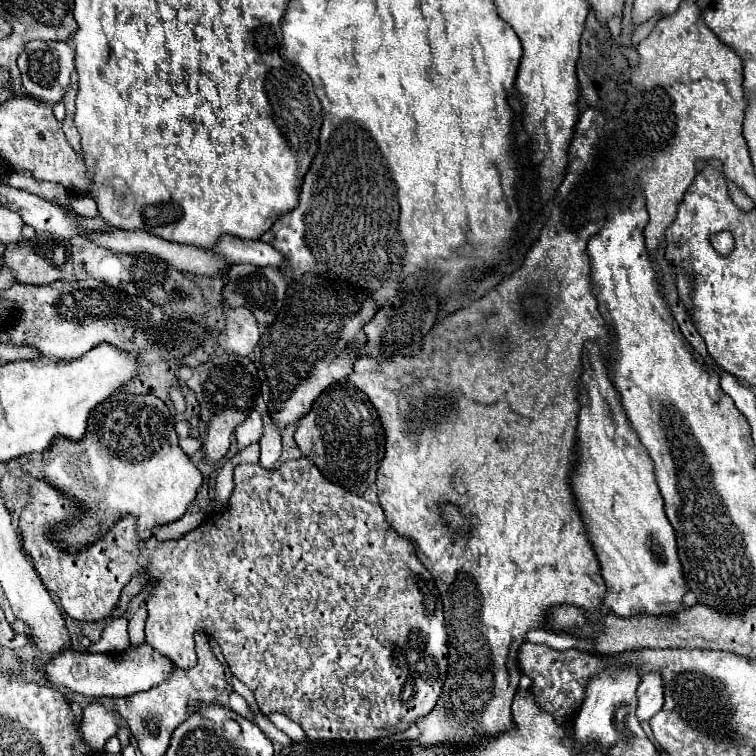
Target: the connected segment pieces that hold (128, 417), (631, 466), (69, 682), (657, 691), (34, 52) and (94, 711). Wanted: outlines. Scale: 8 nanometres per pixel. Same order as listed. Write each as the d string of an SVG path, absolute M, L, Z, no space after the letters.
M128 392L114 394L102 406L96 406L88 418L88 430L84 440L70 442L70 440L56 440L40 460L30 460L24 466L24 472L32 478L42 478L48 484L56 486L56 490L74 496L84 506L84 518L74 522L72 526L62 526L54 532L54 538L68 546L70 550L80 550L86 544L92 544L100 538L100 530L108 530L118 518L126 514L134 514L138 518L138 534L142 540L148 540L154 534L156 526L166 526L180 520L186 508L194 502L196 492L202 484L200 470L190 462L190 458L180 450L178 436L174 430L172 414L166 404L152 396L136 396Z
M590 342L590 350L586 350L582 386L580 386L580 414L578 414L578 466L572 474L572 490L576 490L576 504L584 516L588 526L588 536L602 566L602 578L606 582L606 596L602 604L610 608L620 618L628 616L676 616L684 610L684 596L688 594L686 580L682 576L682 566L678 558L676 534L670 526L664 500L656 486L654 466L648 458L644 446L636 438L624 408L620 404L618 392L608 378L608 370L602 360L602 352L596 344Z
M142 644L138 648L126 648L124 652L120 652L118 656L112 654L90 654L90 652L82 652L82 650L64 650L58 656L54 656L48 664L46 664L46 674L50 678L50 682L54 684L62 684L78 694L84 696L130 696L136 692L144 692L150 690L154 686L158 686L160 682L168 680L174 674L174 664L164 658L160 652L152 650L148 644Z
M646 674L638 686L638 708L636 718L640 722L650 720L656 712L660 712L664 704L662 696L662 678L660 674Z
M32 40L26 44L24 52L18 56L18 68L22 72L22 86L26 94L32 98L40 98L42 102L56 104L62 100L70 76L74 72L74 50L68 42L40 42Z
M100 704L86 706L82 714L82 732L84 740L96 752L103 752L106 741L117 735L118 722L110 710Z

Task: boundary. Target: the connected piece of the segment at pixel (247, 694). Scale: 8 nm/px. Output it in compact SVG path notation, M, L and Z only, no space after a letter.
M235 676L232 677L231 685L233 687L233 690L236 693L240 694L246 700L249 707L255 713L261 713L258 708L254 695L248 687L246 687L242 682L240 682Z

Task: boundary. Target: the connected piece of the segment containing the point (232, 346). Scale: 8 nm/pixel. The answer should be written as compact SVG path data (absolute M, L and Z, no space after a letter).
M246 308L226 312L226 336L218 342L220 352L250 356L258 344L260 330L254 316Z

